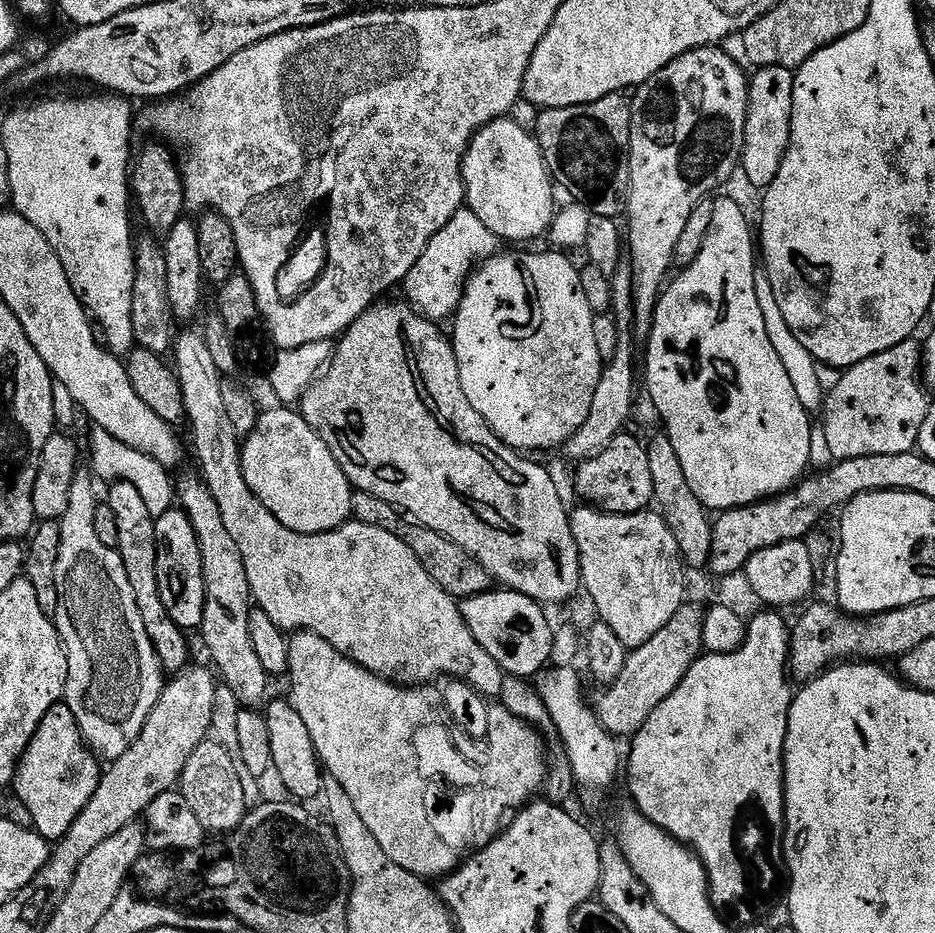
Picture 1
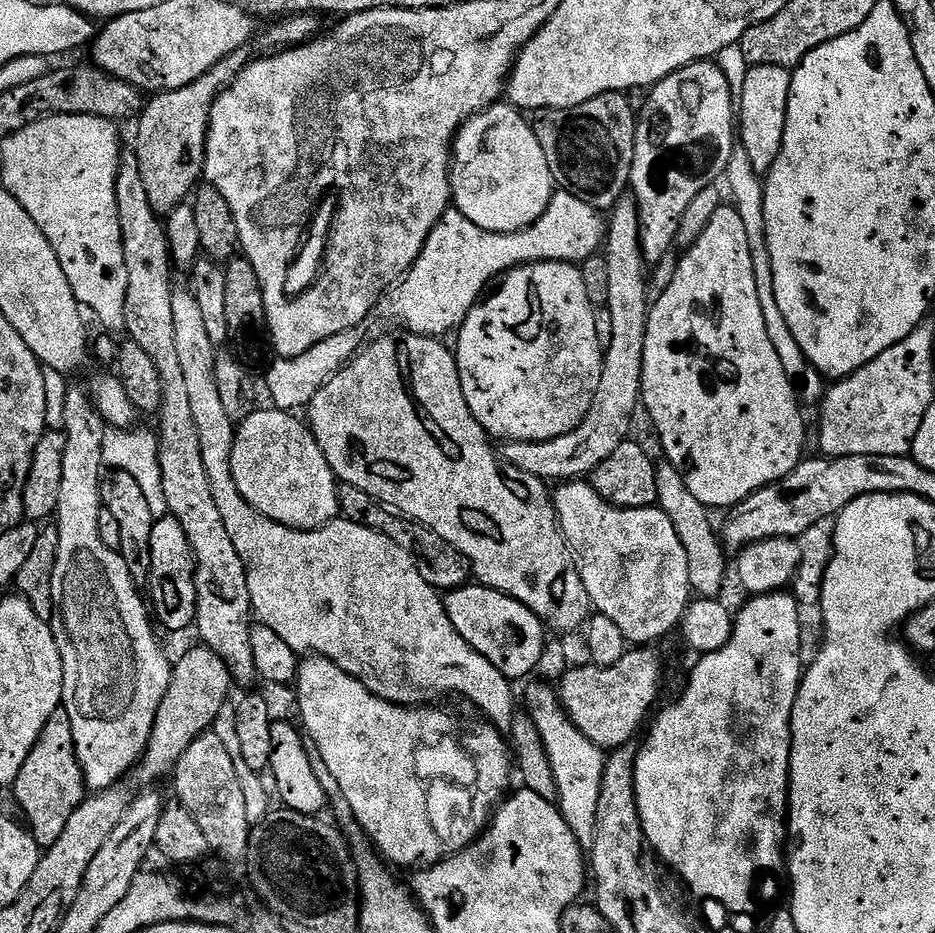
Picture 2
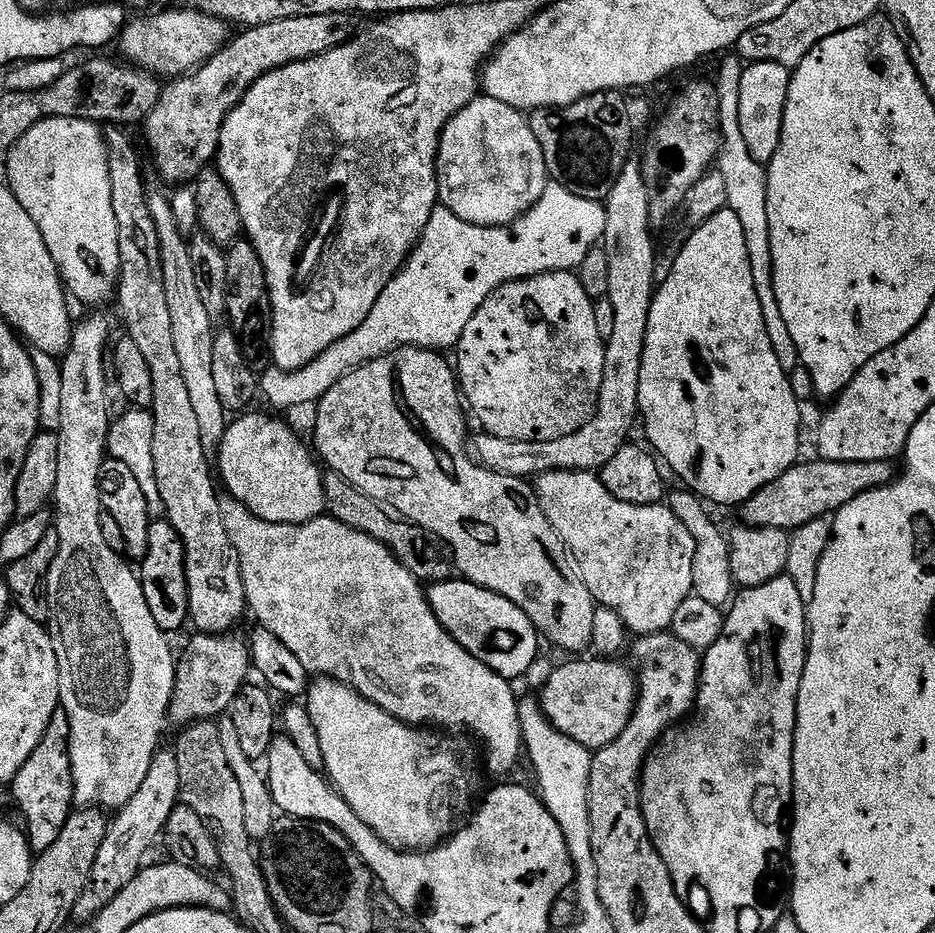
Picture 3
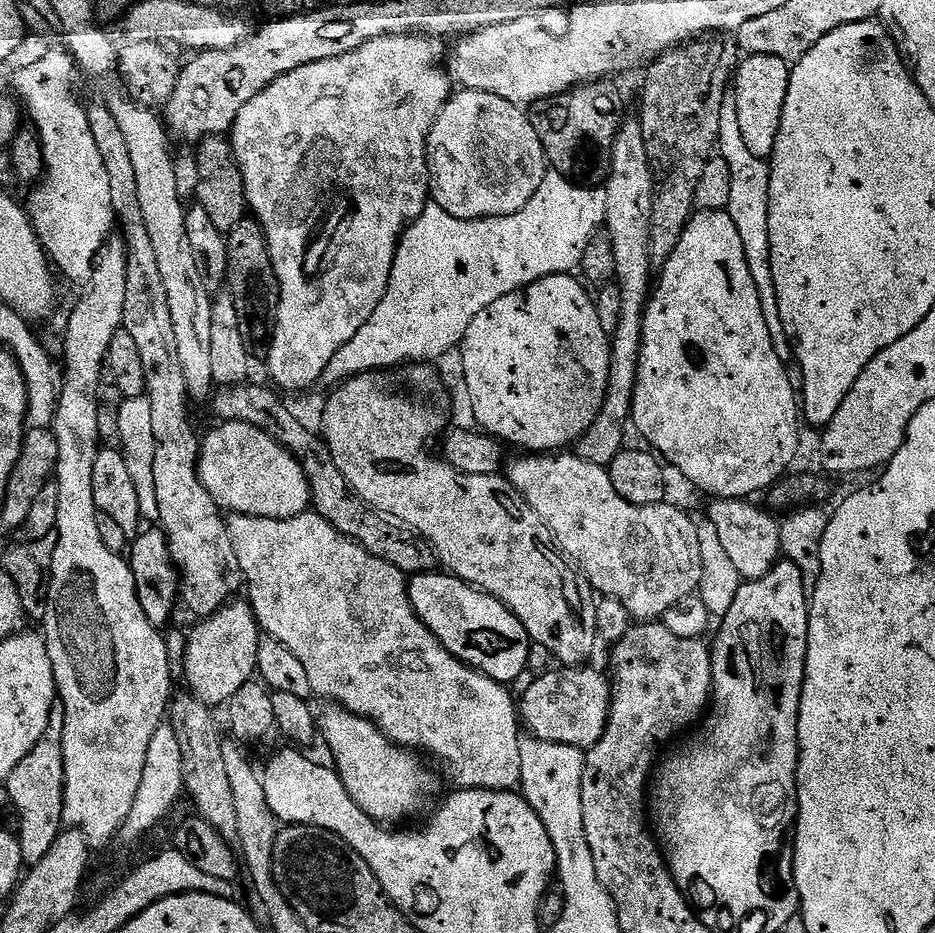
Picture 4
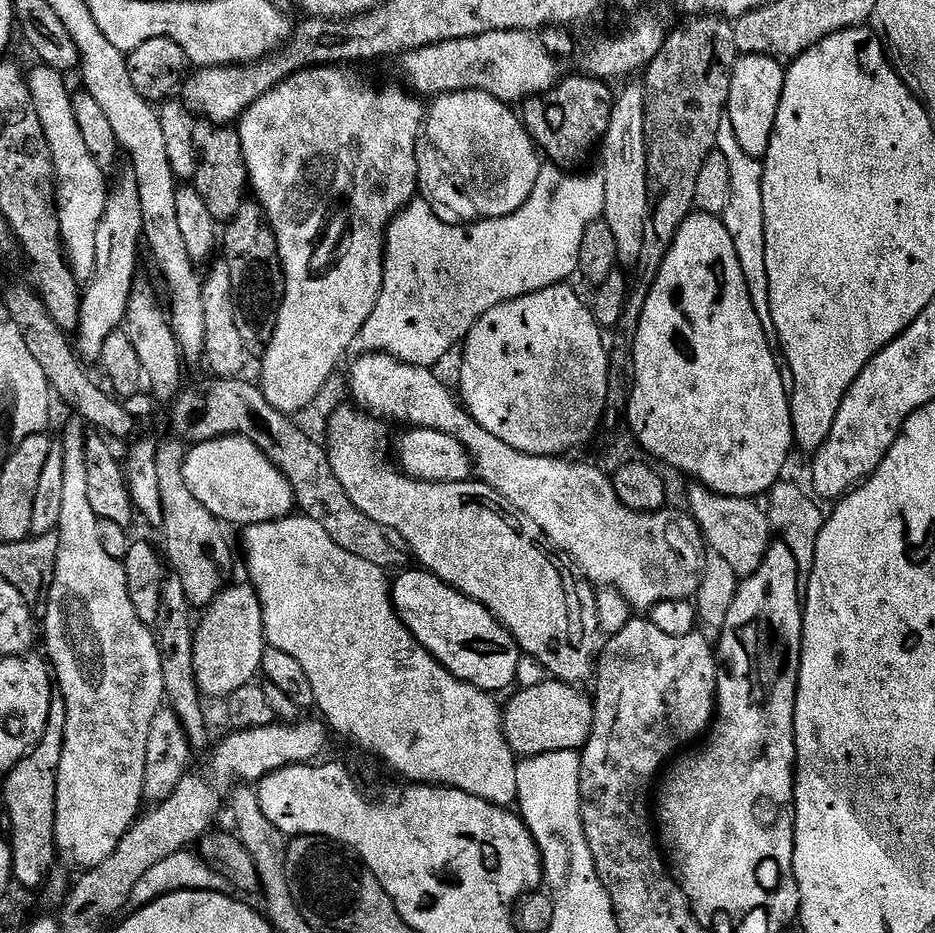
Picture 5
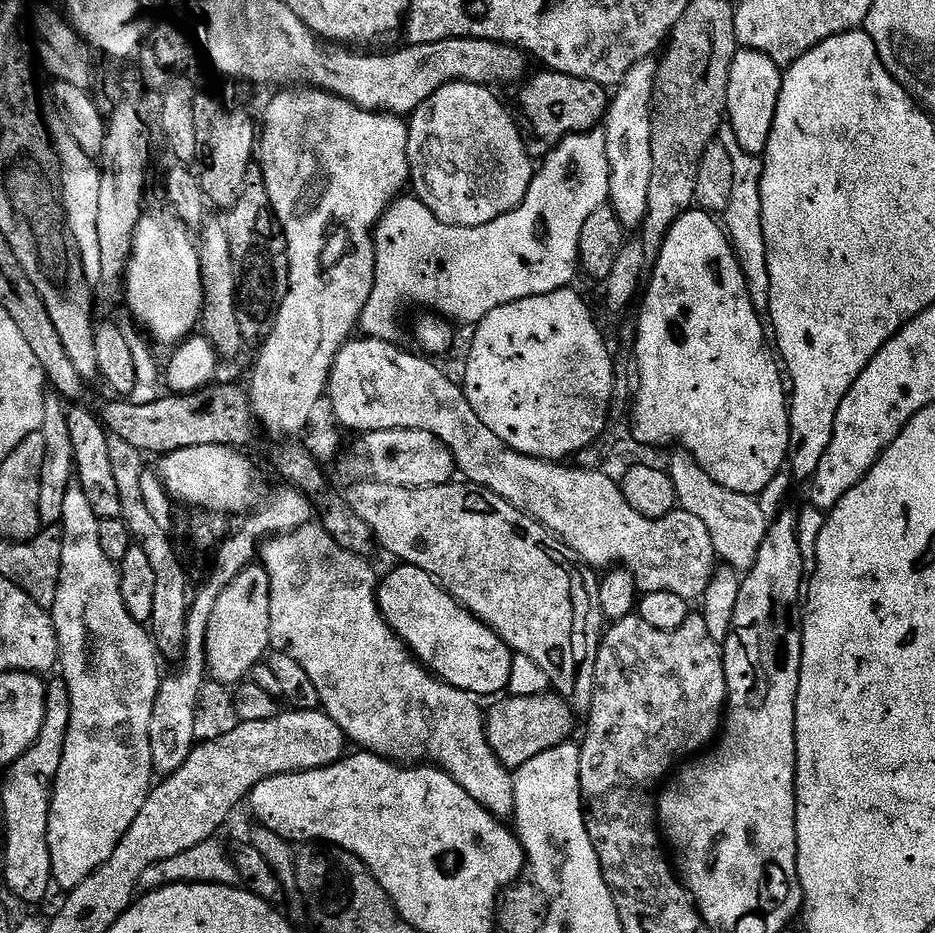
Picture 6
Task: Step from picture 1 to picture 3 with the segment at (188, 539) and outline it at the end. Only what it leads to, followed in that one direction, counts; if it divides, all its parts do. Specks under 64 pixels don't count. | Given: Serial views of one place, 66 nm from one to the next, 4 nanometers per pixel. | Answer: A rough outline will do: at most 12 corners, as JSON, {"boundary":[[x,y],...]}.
{"boundary":[[153,519],[138,575],[154,622],[189,623],[184,543]]}

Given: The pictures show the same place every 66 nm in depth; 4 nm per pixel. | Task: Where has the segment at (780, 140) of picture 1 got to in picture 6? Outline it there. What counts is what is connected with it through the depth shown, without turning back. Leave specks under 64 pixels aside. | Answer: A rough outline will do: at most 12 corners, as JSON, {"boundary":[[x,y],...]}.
{"boundary":[[737,51],[726,122],[763,157],[783,81],[766,54]]}

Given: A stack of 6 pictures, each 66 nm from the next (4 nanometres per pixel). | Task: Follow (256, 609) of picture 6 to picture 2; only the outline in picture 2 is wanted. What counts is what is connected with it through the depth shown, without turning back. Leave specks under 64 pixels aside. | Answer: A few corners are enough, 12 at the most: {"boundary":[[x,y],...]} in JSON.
{"boundary":[[195,646],[175,661],[156,711],[140,786],[171,773],[211,729],[234,688]]}

